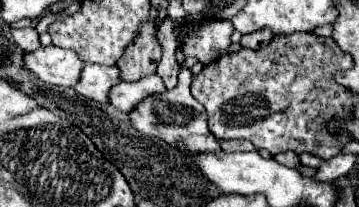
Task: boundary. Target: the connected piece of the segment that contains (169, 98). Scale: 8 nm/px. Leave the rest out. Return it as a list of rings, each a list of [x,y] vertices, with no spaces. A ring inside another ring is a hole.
[[[182,70],[180,82],[174,90],[166,90],[164,94],[146,96],[140,104],[134,106],[134,110],[128,114],[130,124],[138,132],[160,138],[168,144],[180,142],[180,146],[184,146],[186,150],[220,150],[216,136],[208,130],[204,106],[200,106],[200,102],[196,102],[194,96],[190,94],[190,82],[192,82],[192,72]]]

